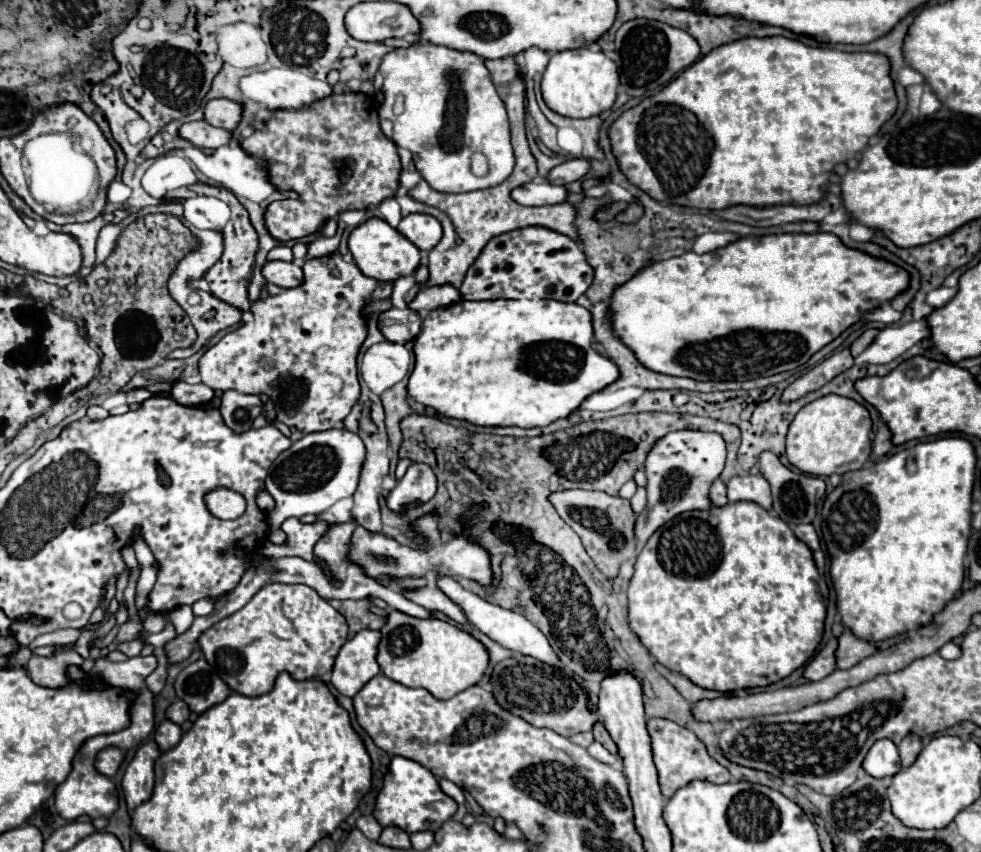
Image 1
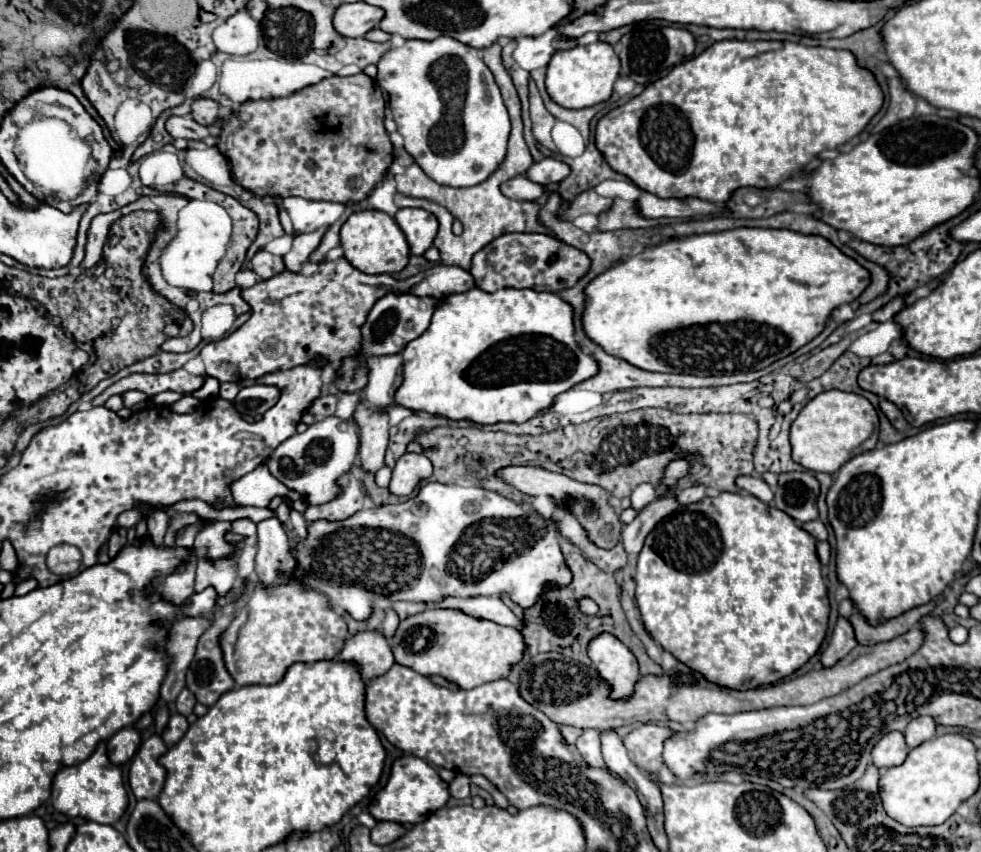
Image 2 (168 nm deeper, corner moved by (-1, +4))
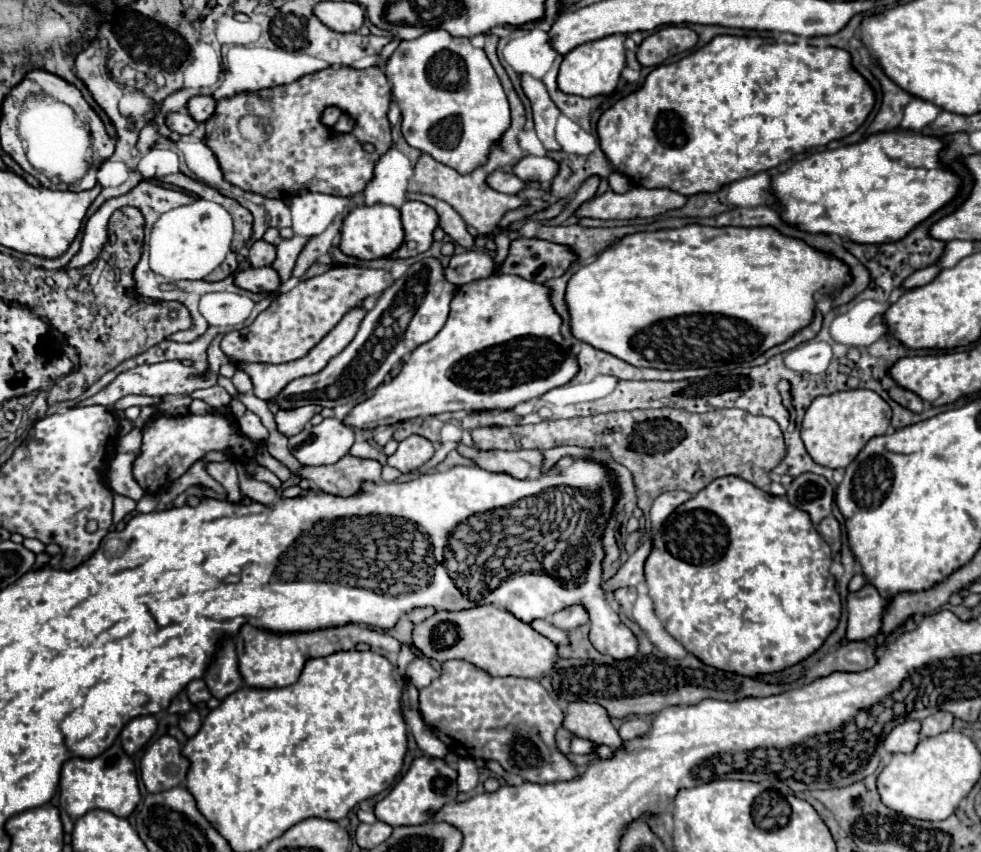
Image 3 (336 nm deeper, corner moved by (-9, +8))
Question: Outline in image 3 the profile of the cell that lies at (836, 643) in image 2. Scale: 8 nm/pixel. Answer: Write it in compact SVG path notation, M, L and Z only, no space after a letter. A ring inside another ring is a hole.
M866 584L862 590L848 594L848 626L846 626L846 640L868 640L874 638L880 630L880 616L886 598L882 598L874 586Z

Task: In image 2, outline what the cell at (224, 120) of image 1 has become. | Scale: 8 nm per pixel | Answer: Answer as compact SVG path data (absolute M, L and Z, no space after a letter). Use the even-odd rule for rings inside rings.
M196 98L194 104L192 104L192 112L190 114L198 124L204 124L204 126L212 126L212 124L216 124L220 120L218 102L206 100L206 98Z

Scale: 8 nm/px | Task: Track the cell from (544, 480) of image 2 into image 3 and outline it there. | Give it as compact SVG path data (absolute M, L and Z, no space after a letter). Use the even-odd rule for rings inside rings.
M458 444L458 452L466 458L476 460L476 464L488 472L504 472L512 478L526 480L530 478L530 470L542 470L544 456L540 450L516 450L516 452L502 452L502 450L492 450L492 452L476 452L470 446Z

